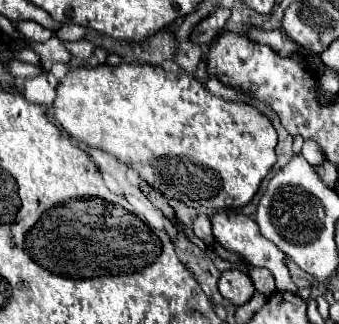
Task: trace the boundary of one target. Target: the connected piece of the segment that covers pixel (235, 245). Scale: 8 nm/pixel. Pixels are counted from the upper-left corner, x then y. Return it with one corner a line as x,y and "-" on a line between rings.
217,213
213,219
213,233
215,233
215,239
229,251
235,251
239,253
245,261
249,261
251,265
257,265
257,267
265,267
273,273
275,281
277,281
277,291
291,291
291,293
297,293
297,287
295,283
291,281
291,275
289,275
289,269
287,269
287,255
277,247
273,245
273,241
265,239
261,233
259,233
259,227
249,227
249,225
255,225
255,221
247,215
225,215
225,213

